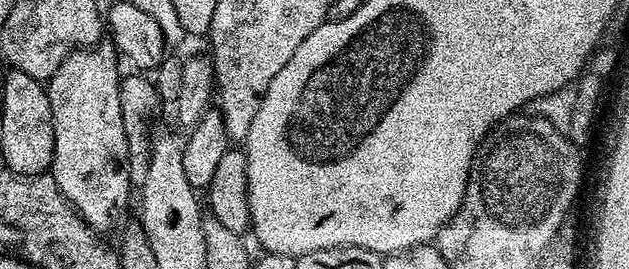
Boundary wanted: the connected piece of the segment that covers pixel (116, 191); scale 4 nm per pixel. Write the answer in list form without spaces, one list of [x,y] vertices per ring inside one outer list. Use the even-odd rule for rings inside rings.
[[[99,42],[93,48],[79,48],[71,52],[48,81],[54,123],[54,160],[50,164],[50,172],[66,201],[99,234],[106,234],[117,222],[132,191],[128,138],[124,134],[124,114],[120,110],[122,76],[118,72],[118,60],[120,61],[120,53],[113,43]]]

